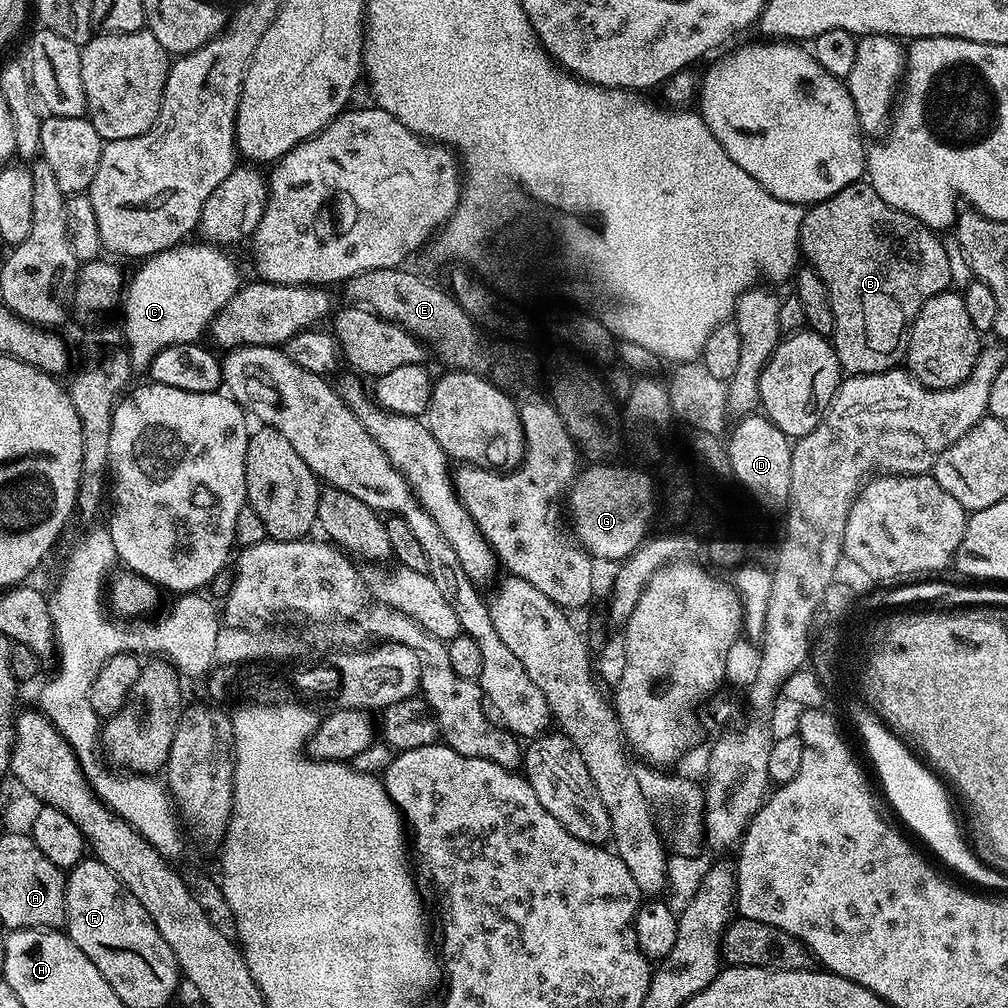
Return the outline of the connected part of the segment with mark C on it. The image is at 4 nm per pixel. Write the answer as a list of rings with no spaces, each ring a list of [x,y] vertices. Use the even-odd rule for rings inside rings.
[[[181,242],[174,248],[167,248],[147,257],[144,264],[133,276],[129,275],[122,293],[122,309],[124,308],[124,328],[122,340],[128,349],[128,357],[136,370],[147,369],[152,359],[166,346],[175,344],[195,344],[200,335],[207,333],[212,327],[212,320],[234,298],[242,285],[240,272],[236,264],[227,256],[223,247],[199,242]]]

